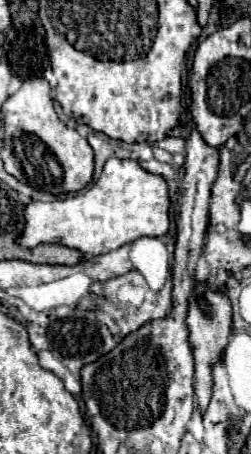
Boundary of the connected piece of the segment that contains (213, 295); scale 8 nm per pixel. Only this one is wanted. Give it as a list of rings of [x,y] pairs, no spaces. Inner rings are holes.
[[[206,283],[198,285],[194,289],[194,295],[190,297],[190,309],[188,309],[186,323],[190,327],[190,343],[194,347],[194,359],[196,359],[196,387],[194,387],[196,401],[198,401],[200,413],[204,413],[212,397],[212,385],[214,385],[212,369],[222,359],[224,349],[228,345],[228,337],[232,333],[232,309],[230,309],[228,297],[222,295],[220,291],[210,291]]]

